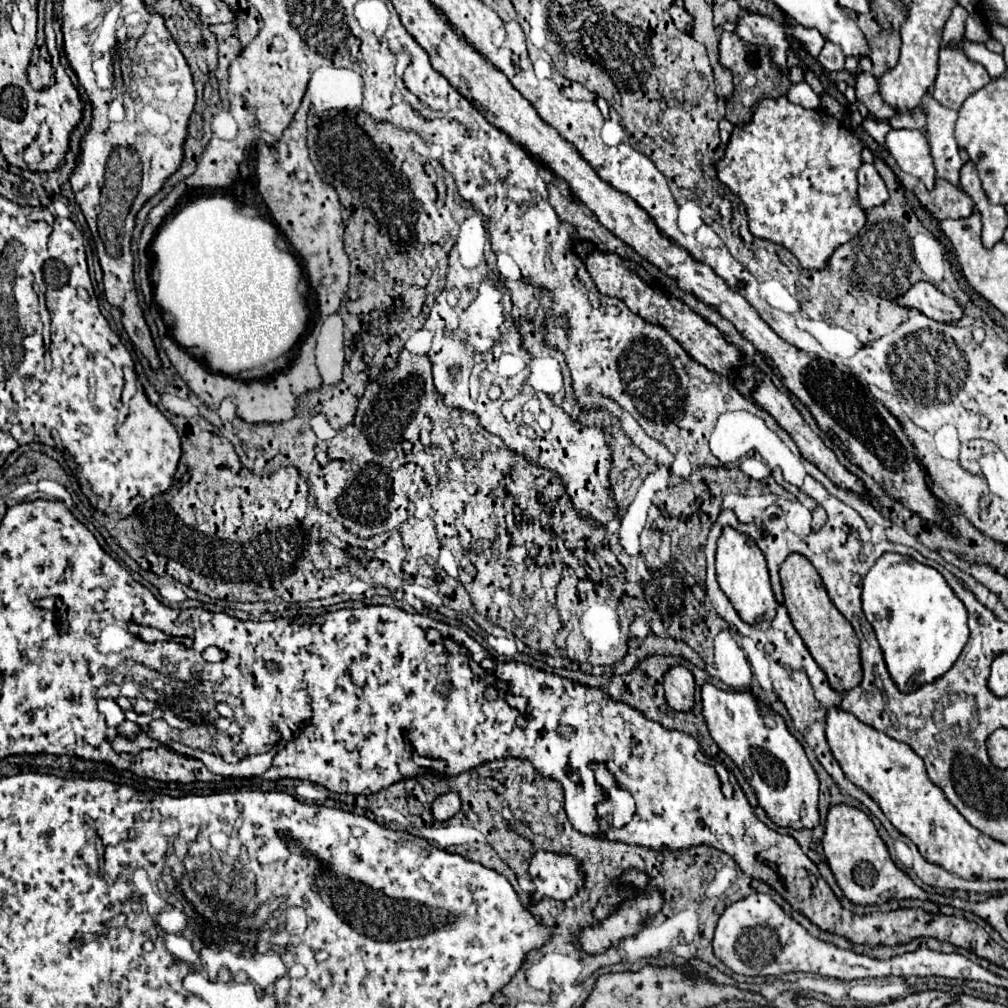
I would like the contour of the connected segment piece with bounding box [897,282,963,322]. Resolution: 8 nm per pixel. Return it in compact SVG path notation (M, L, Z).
M929 282L915 284L907 294L897 298L897 304L905 308L917 308L937 322L957 322L963 318L963 308L957 304L957 300L947 298Z

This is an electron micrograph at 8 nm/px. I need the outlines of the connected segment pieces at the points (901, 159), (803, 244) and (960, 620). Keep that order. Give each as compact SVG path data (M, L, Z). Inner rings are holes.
M891 130L887 134L887 150L897 160L905 174L925 182L927 190L935 184L935 166L929 152L929 142L921 130Z
M779 96L777 100L761 100L751 120L733 128L725 156L717 162L715 170L719 182L745 204L753 236L783 244L807 270L823 270L835 248L857 236L867 220L865 210L857 204L857 170L863 164L861 150L859 138L831 114L807 110L791 104L787 96Z
M885 552L865 576L861 600L863 600L863 612L871 622L877 640L881 644L889 674L901 692L913 692L919 686L943 676L955 664L963 646L969 640L967 610L963 602L955 596L947 580L935 568L925 566L909 556Z

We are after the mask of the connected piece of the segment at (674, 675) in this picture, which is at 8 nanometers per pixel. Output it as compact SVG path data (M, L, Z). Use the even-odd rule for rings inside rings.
M673 666L663 676L665 700L673 710L687 712L695 704L696 683L693 674L685 666Z

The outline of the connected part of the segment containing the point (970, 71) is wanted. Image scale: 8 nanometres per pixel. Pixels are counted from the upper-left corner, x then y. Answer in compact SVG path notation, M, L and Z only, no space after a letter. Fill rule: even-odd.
M949 46L939 54L939 76L933 96L947 108L959 110L963 100L991 82L987 70L971 62L961 50Z

